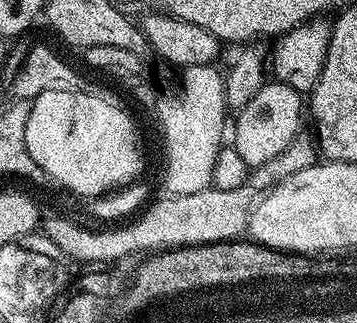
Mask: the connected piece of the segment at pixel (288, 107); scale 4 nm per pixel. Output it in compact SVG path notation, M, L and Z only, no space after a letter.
M263 84L256 98L252 98L252 102L248 102L248 106L244 106L236 114L235 120L238 121L235 124L233 121L232 124L233 151L238 152L240 158L244 158L244 162L251 169L259 168L261 164L268 162L268 158L276 158L276 154L280 154L284 146L288 146L297 138L300 134L301 128L298 127L302 124L302 116L304 120L303 93L287 84Z

